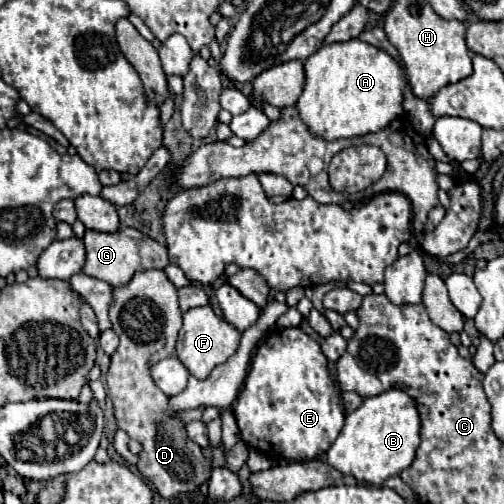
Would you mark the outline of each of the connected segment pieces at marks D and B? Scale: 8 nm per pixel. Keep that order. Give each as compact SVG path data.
M146 270L146 272L138 272L128 284L112 288L112 296L114 296L114 302L110 304L108 314L110 314L112 330L116 330L116 334L120 338L120 344L118 344L118 350L112 354L112 362L110 362L110 370L108 370L108 388L110 388L112 402L114 402L118 428L126 430L130 438L134 438L142 444L138 470L142 472L144 478L148 478L158 488L158 492L164 498L172 498L174 494L192 492L192 490L200 488L204 482L208 482L212 464L202 456L202 448L186 438L186 428L180 422L180 418L164 414L168 396L162 394L160 388L156 388L156 384L152 382L150 372L148 372L150 364L164 348L166 348L166 356L174 354L178 330L182 328L182 312L178 308L178 290L166 278L164 270Z
M390 388L378 396L366 398L358 410L346 414L336 442L326 452L326 462L342 474L352 474L358 480L380 484L408 468L418 446L420 414L416 410L416 400L400 388Z

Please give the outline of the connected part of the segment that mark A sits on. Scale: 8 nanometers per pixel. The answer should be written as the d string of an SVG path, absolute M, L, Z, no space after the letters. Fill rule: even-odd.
M356 38L324 44L304 62L304 72L306 84L296 108L314 138L334 142L364 136L384 130L384 126L402 116L402 86L406 84L406 76L392 56L372 44Z

